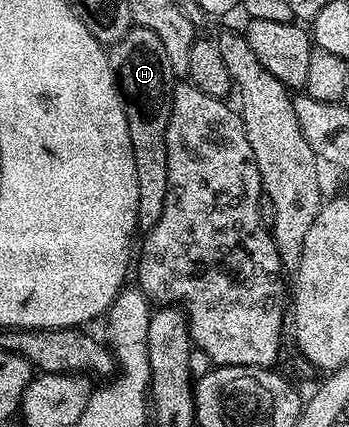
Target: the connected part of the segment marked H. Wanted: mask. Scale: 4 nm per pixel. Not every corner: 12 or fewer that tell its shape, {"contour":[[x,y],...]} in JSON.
{"contour":[[153,29],[109,51],[137,165],[138,230],[161,221],[177,76]]}

